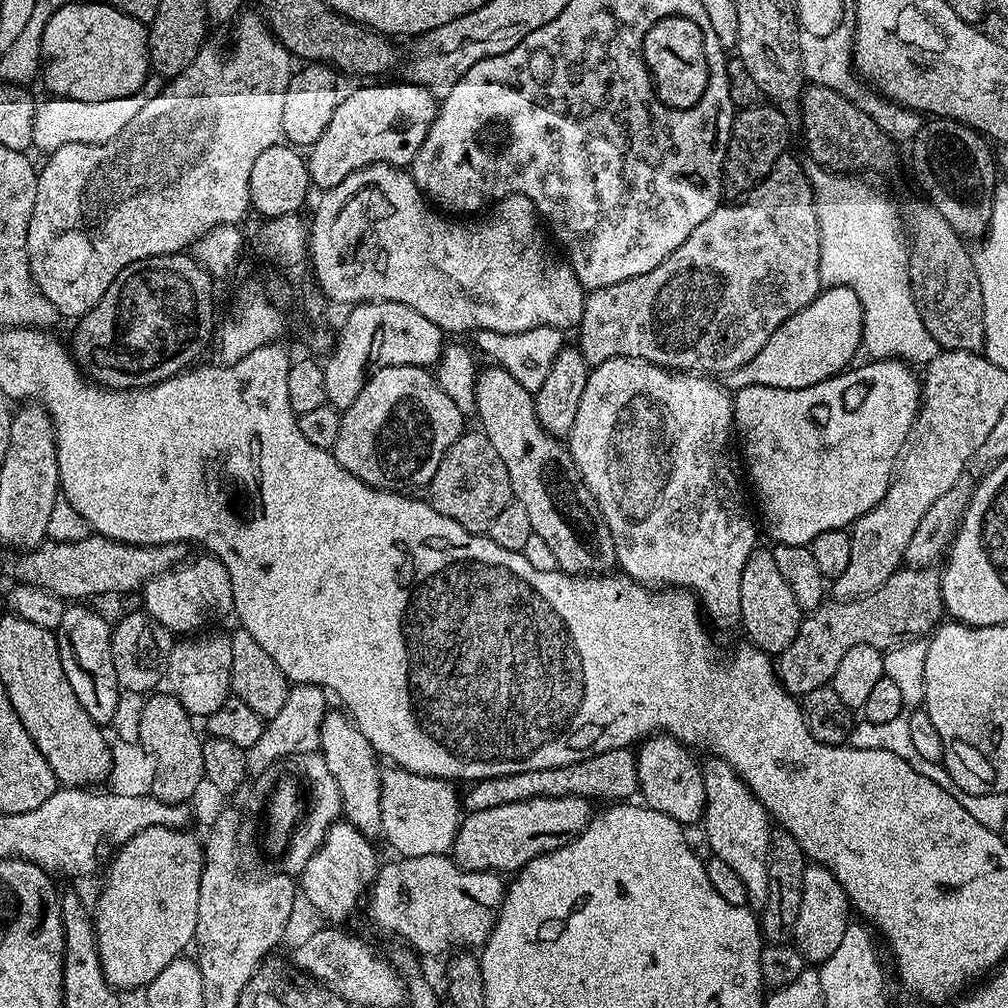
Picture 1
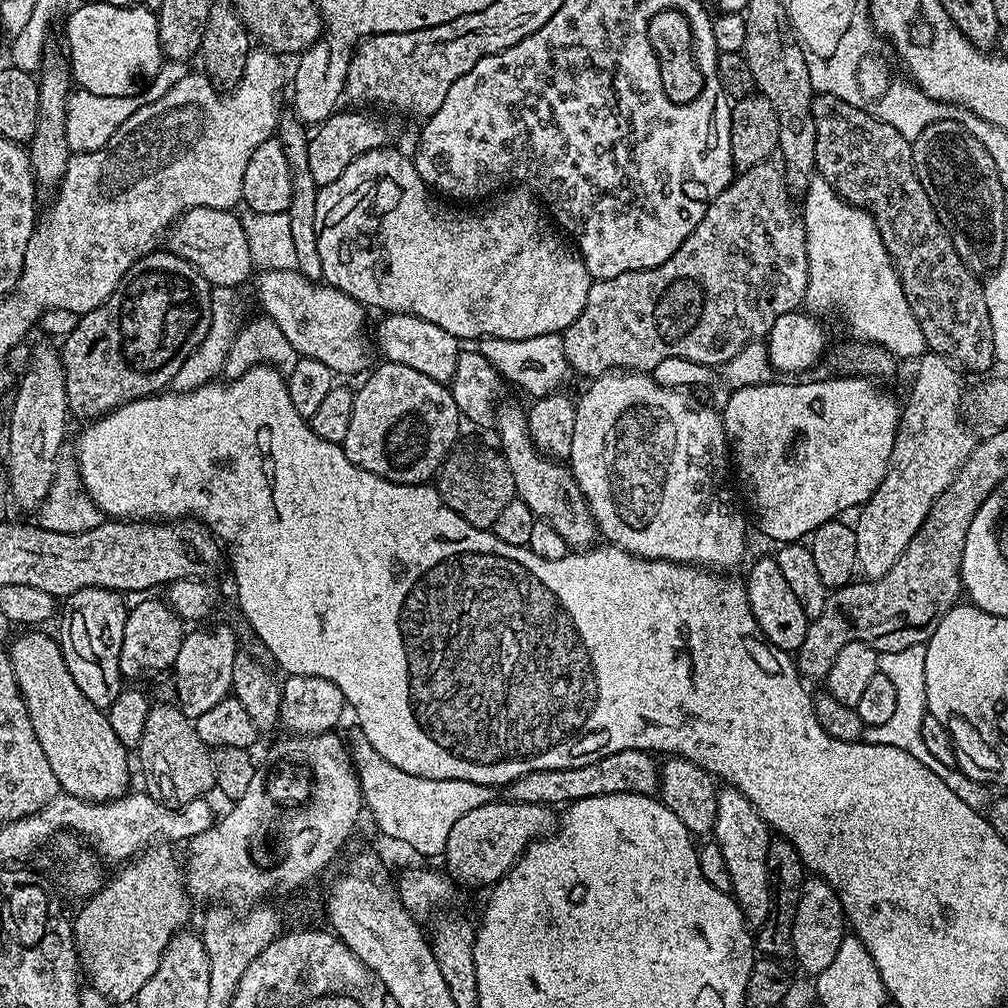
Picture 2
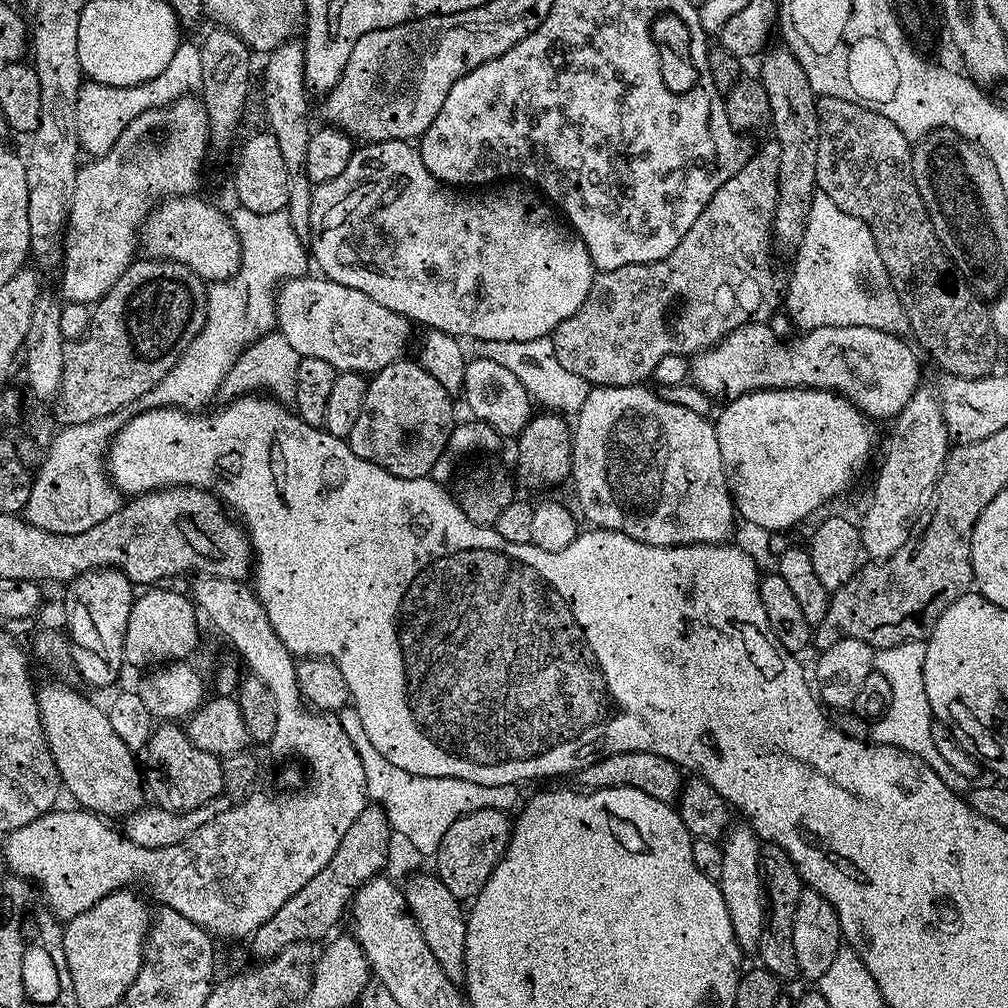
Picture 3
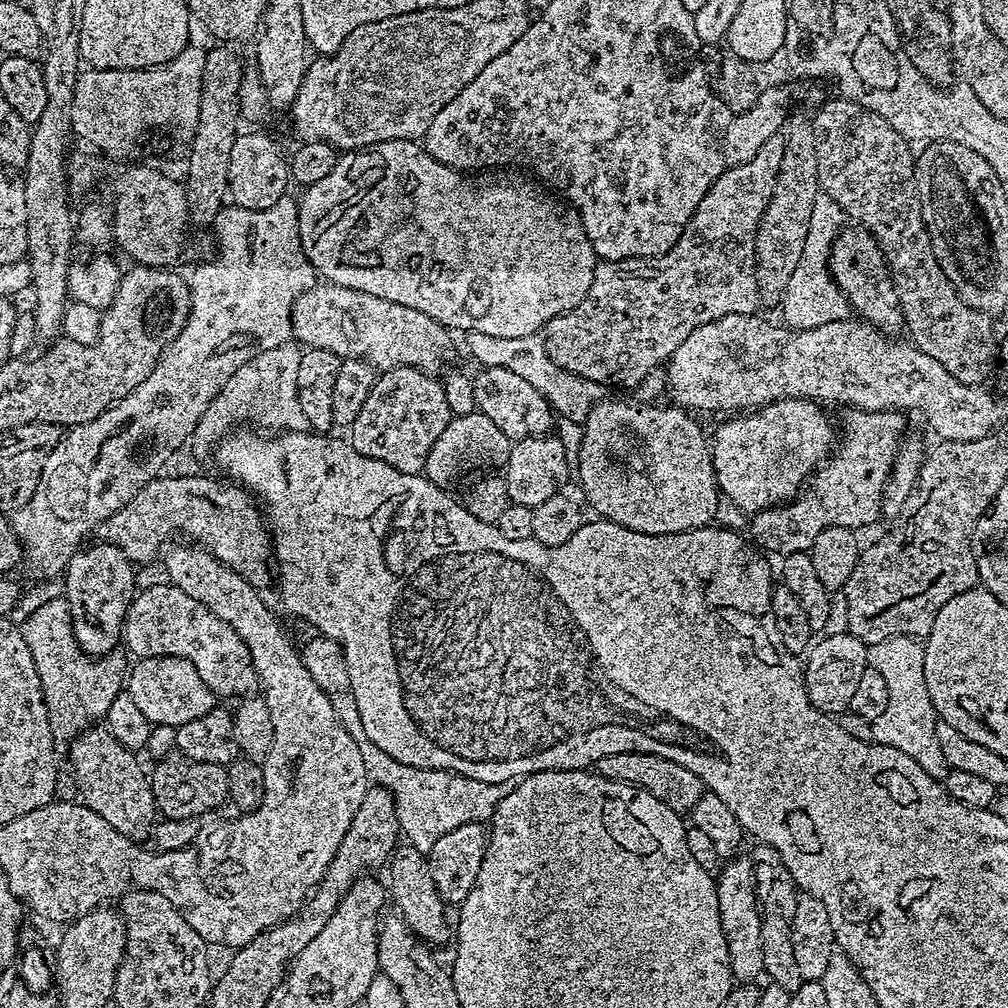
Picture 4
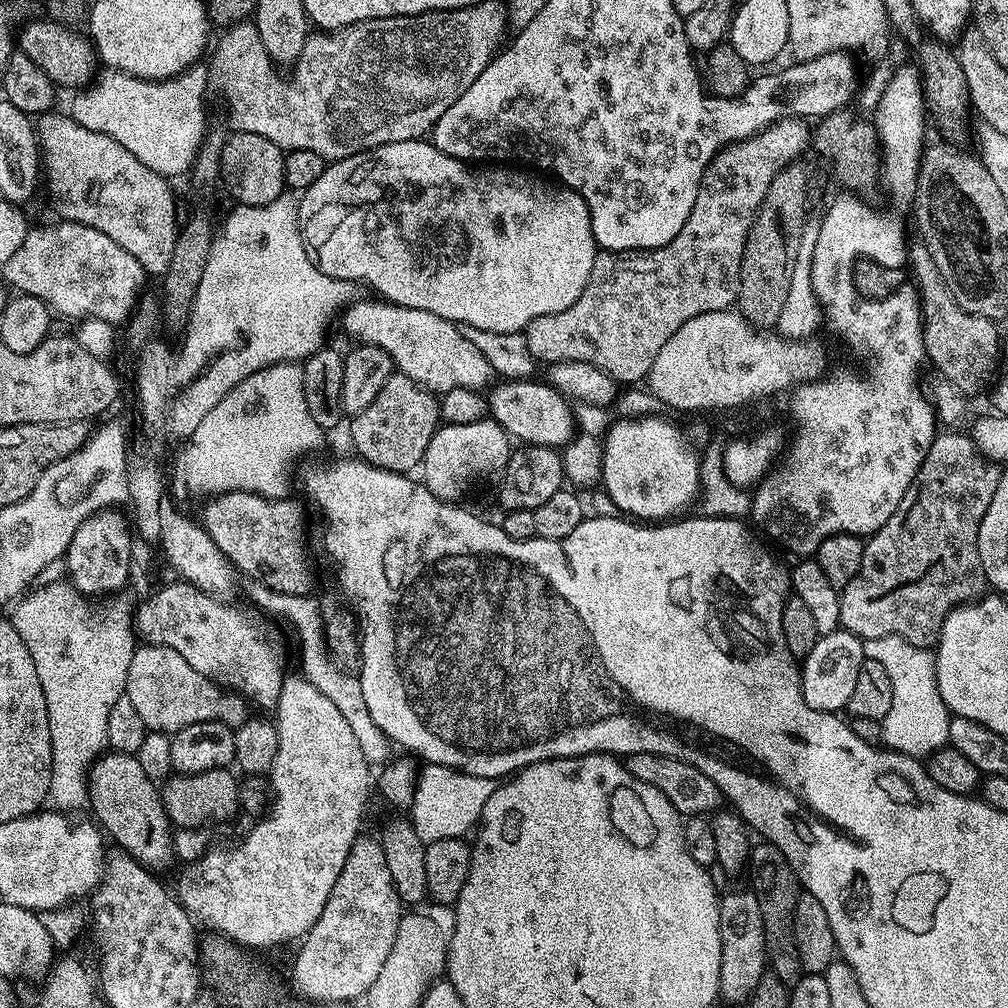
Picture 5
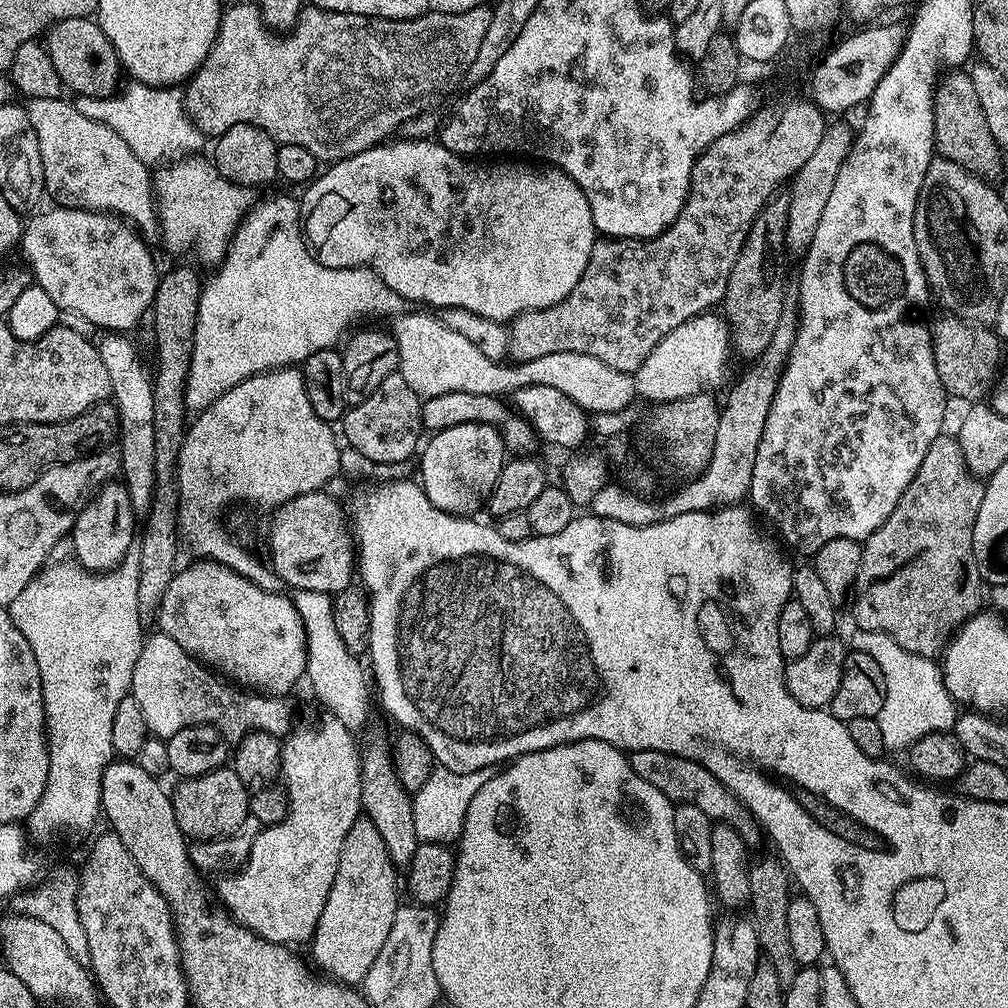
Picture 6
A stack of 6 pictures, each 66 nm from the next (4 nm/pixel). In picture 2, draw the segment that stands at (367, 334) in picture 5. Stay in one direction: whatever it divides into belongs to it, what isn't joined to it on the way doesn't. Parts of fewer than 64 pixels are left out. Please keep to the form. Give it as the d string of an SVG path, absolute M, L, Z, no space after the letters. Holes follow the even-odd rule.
M296 268L264 270L259 274L263 315L286 334L286 342L294 346L297 357L314 358L330 366L333 374L341 372L344 376L363 373L369 367L368 336L364 333L365 305L327 282L306 279Z

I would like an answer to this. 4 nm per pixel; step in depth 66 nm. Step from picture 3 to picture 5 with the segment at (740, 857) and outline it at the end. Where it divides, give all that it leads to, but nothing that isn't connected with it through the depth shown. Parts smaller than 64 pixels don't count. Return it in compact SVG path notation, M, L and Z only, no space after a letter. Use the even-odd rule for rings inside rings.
M747 887L720 896L720 937L720 996L728 1000L747 1001L768 968L766 938L762 930L762 910L758 910L758 898Z

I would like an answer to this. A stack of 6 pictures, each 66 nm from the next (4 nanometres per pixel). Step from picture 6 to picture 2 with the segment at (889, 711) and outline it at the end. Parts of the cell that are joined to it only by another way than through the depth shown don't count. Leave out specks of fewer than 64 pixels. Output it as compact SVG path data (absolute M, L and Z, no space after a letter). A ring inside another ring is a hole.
M926 644L906 646L906 650L879 653L878 670L882 674L886 674L886 678L890 678L891 684L894 685L894 690L898 693L898 707L890 719L882 722L882 726L865 727L863 743L898 746L898 750L906 750L906 754L914 754L914 758L918 762L922 762L922 766L934 770L934 774L938 774L938 778L951 781L953 769L949 765L938 762L938 758L934 758L934 754L930 754L926 750L926 742L922 742L922 718L928 715Z

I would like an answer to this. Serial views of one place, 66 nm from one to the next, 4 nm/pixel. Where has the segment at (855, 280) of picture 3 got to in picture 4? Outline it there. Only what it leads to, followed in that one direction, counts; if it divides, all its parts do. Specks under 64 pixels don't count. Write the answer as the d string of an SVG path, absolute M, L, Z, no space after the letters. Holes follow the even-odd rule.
M817 191L814 198L814 210L810 213L810 226L806 230L806 246L802 246L802 258L798 258L798 266L794 266L790 286L786 286L784 299L778 305L778 312L792 319L790 324L795 330L810 330L814 326L822 326L825 322L849 319L849 302L840 293L840 287L836 285L832 273L828 271L832 243L840 235L845 220L846 217L834 202L834 198L830 198L822 191ZM812 312L820 313L812 316Z

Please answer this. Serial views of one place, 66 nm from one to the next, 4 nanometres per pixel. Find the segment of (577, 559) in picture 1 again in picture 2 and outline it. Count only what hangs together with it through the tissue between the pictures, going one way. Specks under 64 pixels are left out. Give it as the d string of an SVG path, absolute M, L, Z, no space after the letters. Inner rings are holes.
M501 403L496 410L494 432L500 435L499 451L504 453L504 460L514 474L516 495L530 510L545 520L567 542L569 549L587 550L597 543L598 529L596 519L574 478L567 463L543 456L536 449L528 433L528 413L516 404Z

